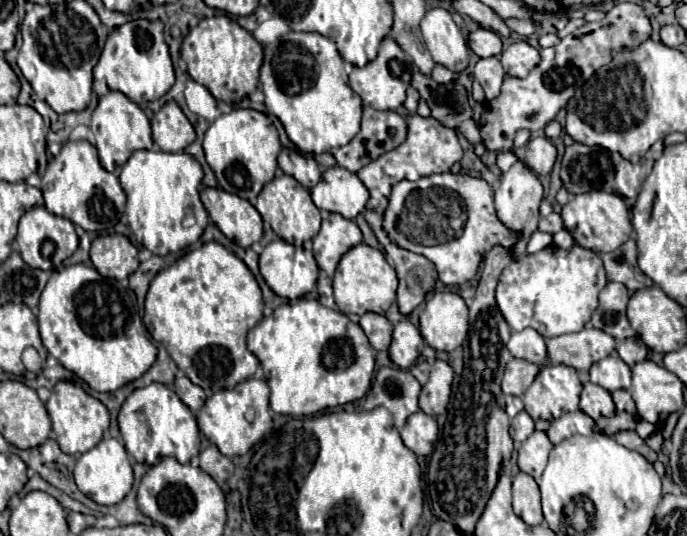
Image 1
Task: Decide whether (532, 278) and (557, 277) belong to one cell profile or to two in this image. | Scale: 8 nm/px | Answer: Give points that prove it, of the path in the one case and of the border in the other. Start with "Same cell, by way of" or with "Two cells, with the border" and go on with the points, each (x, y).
Same cell, by way of (540, 279)

